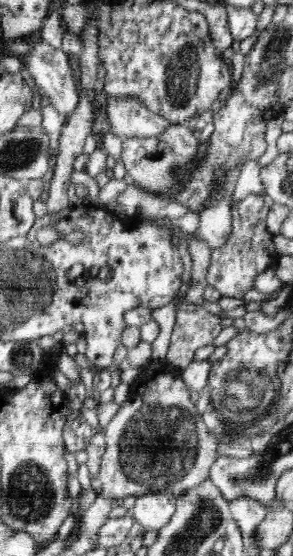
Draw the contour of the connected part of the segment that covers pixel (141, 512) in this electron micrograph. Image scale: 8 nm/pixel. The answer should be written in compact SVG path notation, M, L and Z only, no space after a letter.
M146 494L137 497L131 511L144 532L160 530L168 524L176 510L176 497L173 494Z

